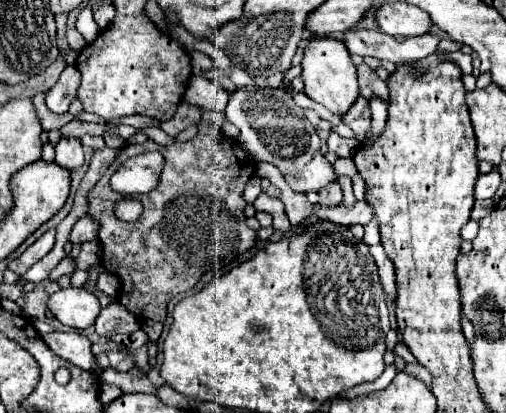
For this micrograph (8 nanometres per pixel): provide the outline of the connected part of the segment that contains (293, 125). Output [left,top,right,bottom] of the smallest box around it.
[225,79,337,191]

